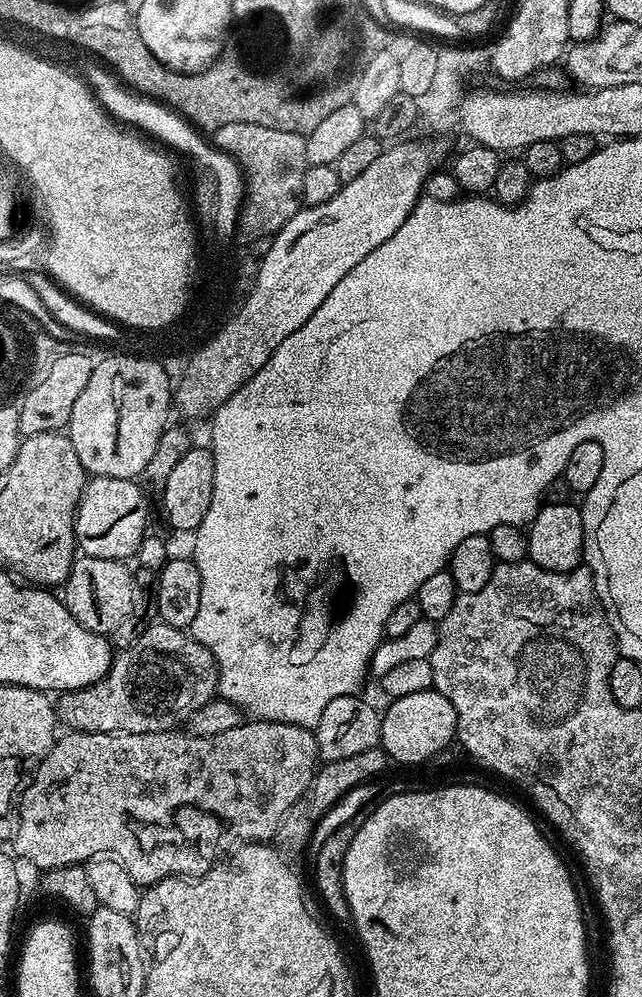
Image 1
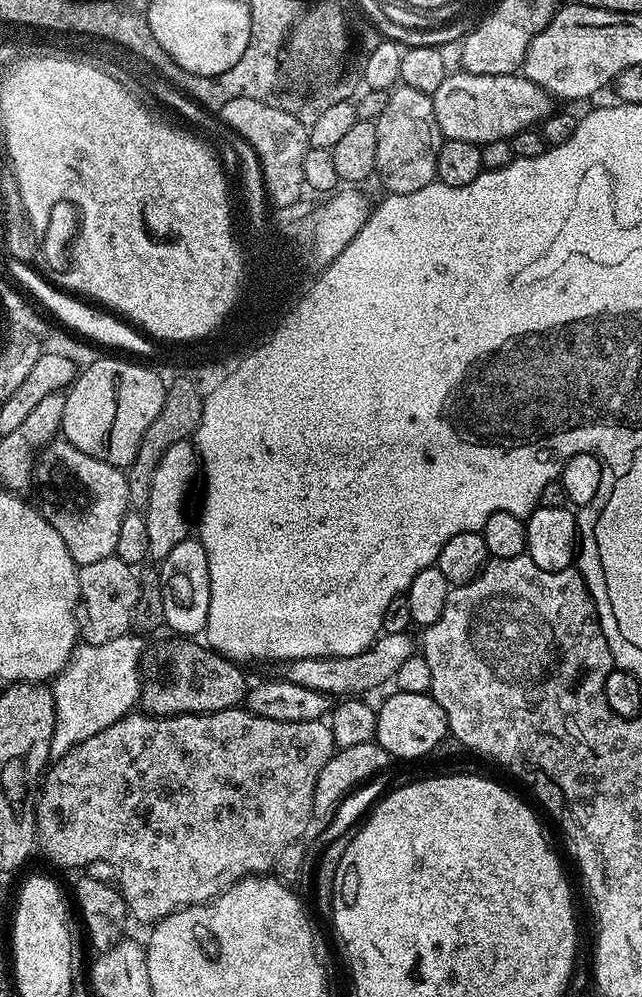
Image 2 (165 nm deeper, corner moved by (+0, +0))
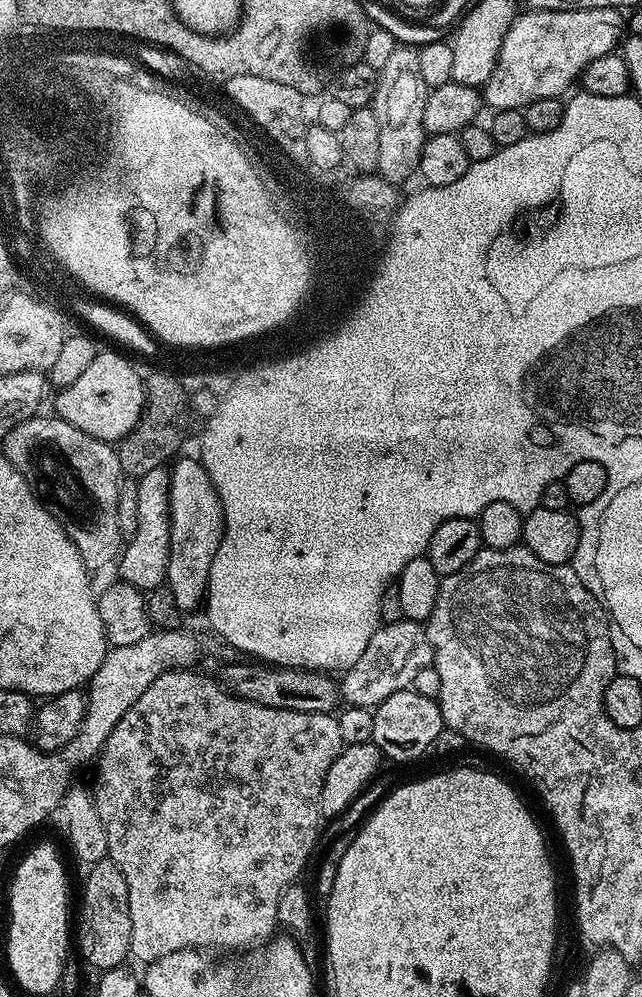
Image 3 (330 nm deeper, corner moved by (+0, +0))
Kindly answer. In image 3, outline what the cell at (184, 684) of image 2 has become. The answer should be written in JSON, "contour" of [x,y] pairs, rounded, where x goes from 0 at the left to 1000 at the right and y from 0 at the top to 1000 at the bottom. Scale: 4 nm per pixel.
{"contour":[[[408,664],[386,665],[393,666],[355,666],[340,675],[349,689],[371,700],[433,712],[512,716],[522,715],[531,705],[530,687],[512,675],[489,670],[416,668]]]}

